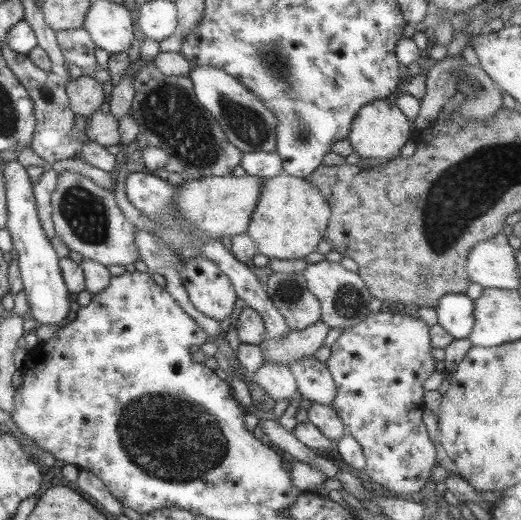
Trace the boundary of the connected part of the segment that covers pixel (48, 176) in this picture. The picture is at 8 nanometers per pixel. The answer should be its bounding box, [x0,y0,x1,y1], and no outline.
[32,169,56,239]

